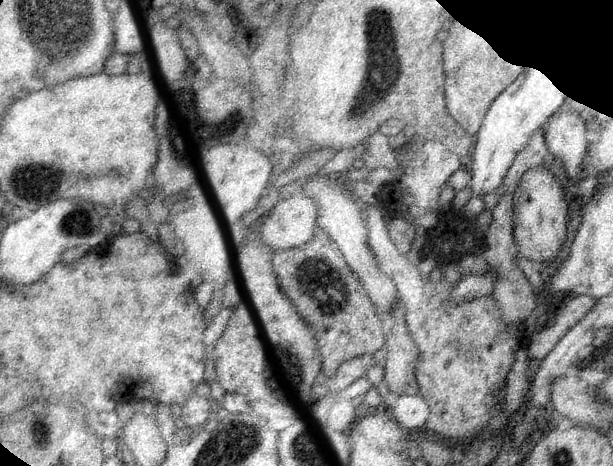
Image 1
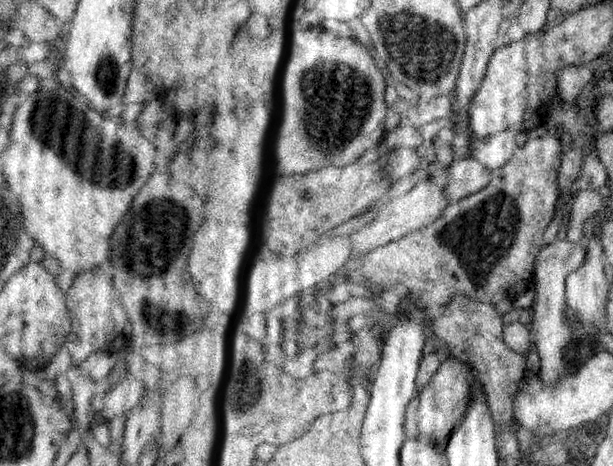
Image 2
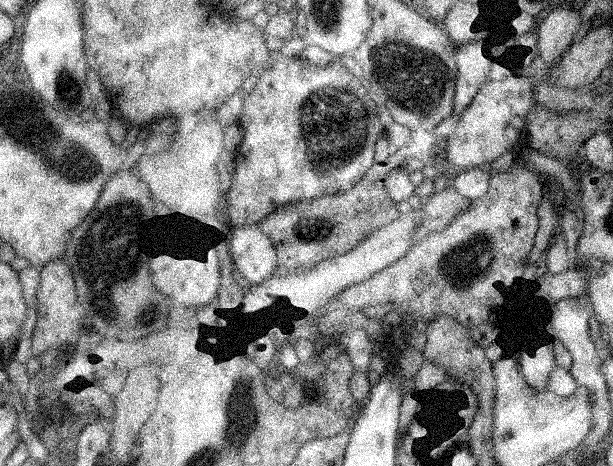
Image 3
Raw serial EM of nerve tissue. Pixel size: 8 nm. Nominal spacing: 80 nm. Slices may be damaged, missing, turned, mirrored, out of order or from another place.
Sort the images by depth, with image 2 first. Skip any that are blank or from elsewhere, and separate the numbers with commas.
2, 3, 1

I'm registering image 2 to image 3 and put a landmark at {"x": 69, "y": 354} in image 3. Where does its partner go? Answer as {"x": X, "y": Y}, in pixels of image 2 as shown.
{"x": 109, "y": 356}

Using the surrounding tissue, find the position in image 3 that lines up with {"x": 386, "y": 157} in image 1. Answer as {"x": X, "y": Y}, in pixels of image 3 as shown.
{"x": 290, "y": 370}

